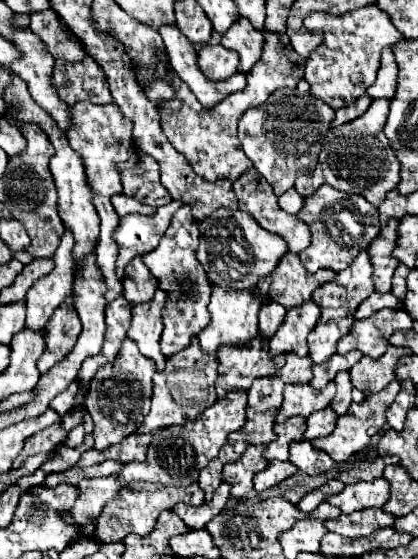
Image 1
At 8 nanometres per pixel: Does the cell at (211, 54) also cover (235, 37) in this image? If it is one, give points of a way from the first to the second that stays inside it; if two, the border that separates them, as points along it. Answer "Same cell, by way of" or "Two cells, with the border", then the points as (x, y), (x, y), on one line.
Two cells, with the border (221, 44), (223, 45), (223, 47), (235, 50), (236, 54), (239, 54), (240, 61), (238, 66), (238, 72)

